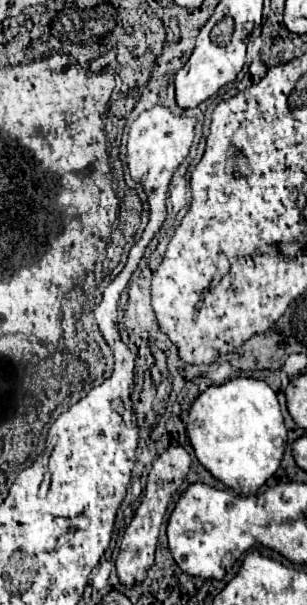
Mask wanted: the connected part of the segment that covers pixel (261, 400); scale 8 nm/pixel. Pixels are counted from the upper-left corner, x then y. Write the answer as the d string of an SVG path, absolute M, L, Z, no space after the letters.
M232 378L222 386L206 388L190 408L186 430L198 462L242 496L254 494L274 476L286 448L286 426L276 394L264 380L254 378Z

